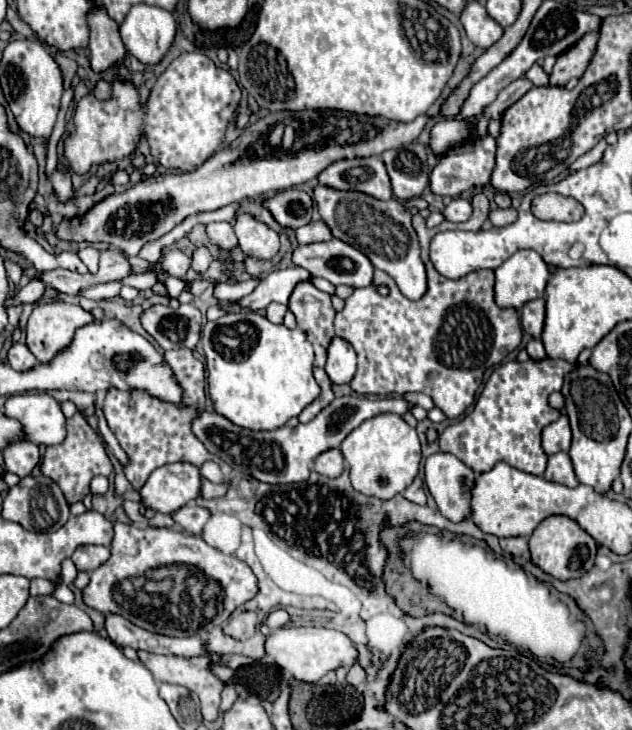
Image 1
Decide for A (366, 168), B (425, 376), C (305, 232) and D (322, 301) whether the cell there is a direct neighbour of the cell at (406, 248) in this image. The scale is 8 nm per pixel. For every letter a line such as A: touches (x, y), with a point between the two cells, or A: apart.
A: touches (356, 191)
B: touches (423, 263)
C: touches (327, 227)
D: apart

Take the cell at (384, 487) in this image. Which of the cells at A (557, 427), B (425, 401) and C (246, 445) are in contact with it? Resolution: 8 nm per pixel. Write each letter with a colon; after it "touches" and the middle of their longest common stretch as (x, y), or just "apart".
A: apart
B: apart
C: touches (368, 419)

